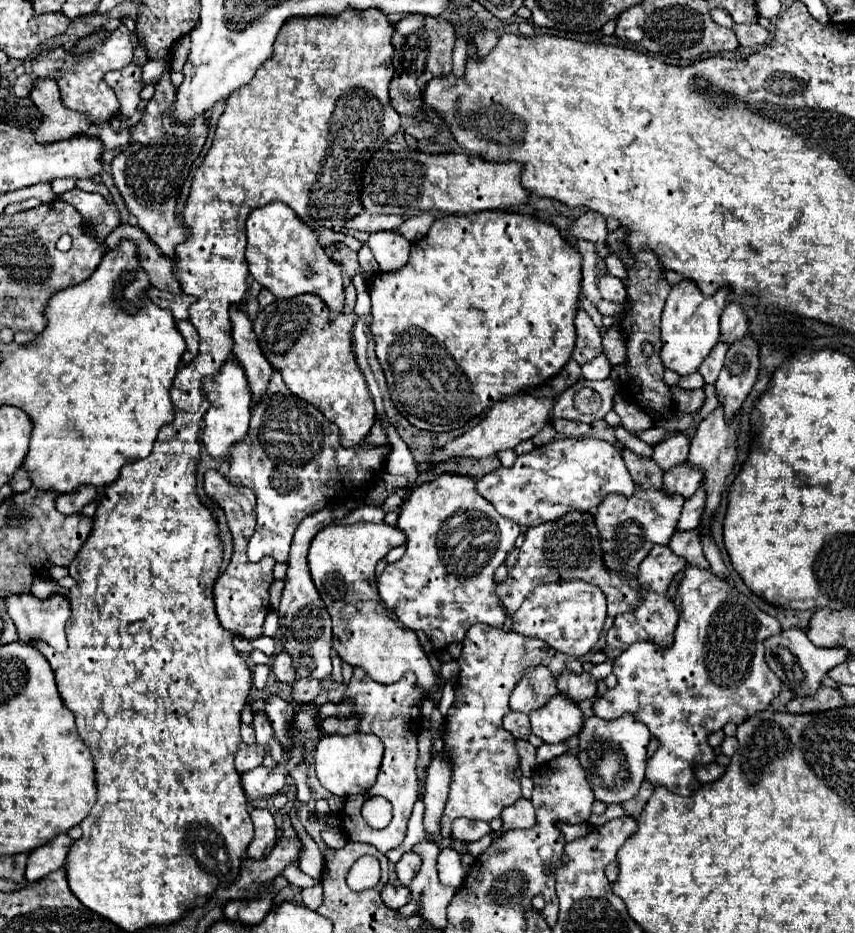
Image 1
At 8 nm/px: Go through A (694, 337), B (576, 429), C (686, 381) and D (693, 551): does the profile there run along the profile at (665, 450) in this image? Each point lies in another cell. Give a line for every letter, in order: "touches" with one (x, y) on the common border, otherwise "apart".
A: apart
B: apart
C: apart
D: apart

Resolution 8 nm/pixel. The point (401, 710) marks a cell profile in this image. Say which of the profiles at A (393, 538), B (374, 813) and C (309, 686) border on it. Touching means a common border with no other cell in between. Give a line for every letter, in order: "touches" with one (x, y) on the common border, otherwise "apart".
A: touches (392, 682)
B: touches (391, 810)
C: apart

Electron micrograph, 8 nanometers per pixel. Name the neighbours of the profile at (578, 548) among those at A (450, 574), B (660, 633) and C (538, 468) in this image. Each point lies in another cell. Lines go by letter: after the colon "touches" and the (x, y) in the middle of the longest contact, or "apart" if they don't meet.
A: touches (496, 594)
B: touches (629, 610)
C: touches (562, 515)

